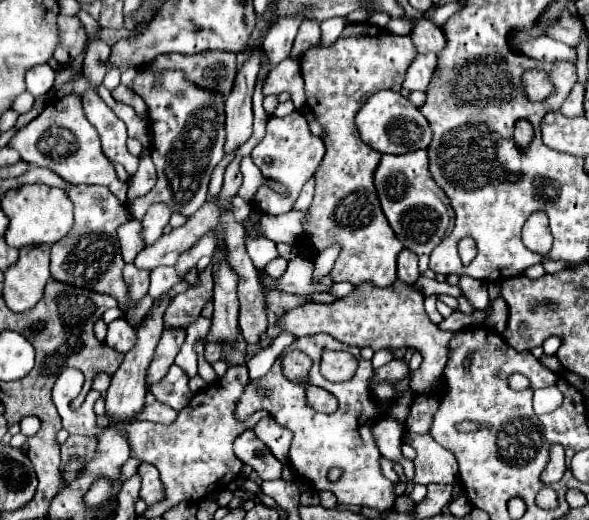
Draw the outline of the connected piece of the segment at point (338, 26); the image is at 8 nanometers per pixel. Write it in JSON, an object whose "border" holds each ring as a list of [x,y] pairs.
{"border":[[[333,18],[333,24],[321,22],[321,32],[323,32],[321,46],[331,46],[337,40],[337,36],[343,32],[345,26],[347,26],[347,18]]]}

